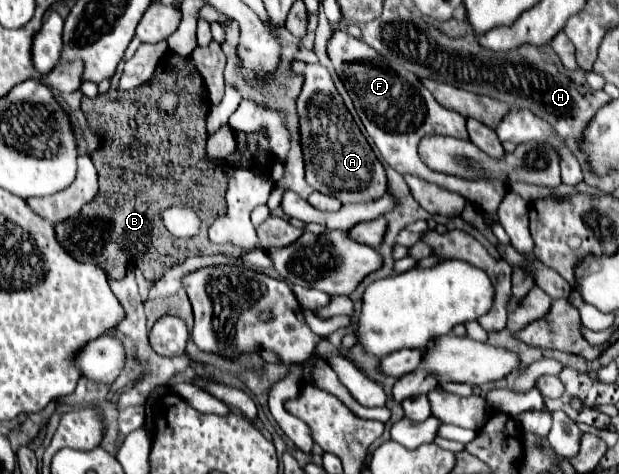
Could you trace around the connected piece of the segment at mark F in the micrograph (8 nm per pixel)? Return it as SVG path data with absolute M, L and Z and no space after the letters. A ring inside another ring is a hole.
M335 30L327 42L327 54L333 62L333 68L341 82L345 84L355 110L375 142L377 150L381 152L383 160L397 170L399 174L413 174L417 178L423 178L431 184L437 184L445 190L457 192L463 198L471 200L475 206L481 206L483 212L495 214L497 206L503 200L503 194L507 188L501 182L491 180L463 180L457 176L447 176L429 170L417 152L417 146L423 136L453 136L453 138L469 138L465 130L465 118L453 110L447 110L435 102L431 92L423 88L419 78L415 74L401 74L395 72L389 62L371 46L367 46L363 40L357 40L349 36L343 30Z

